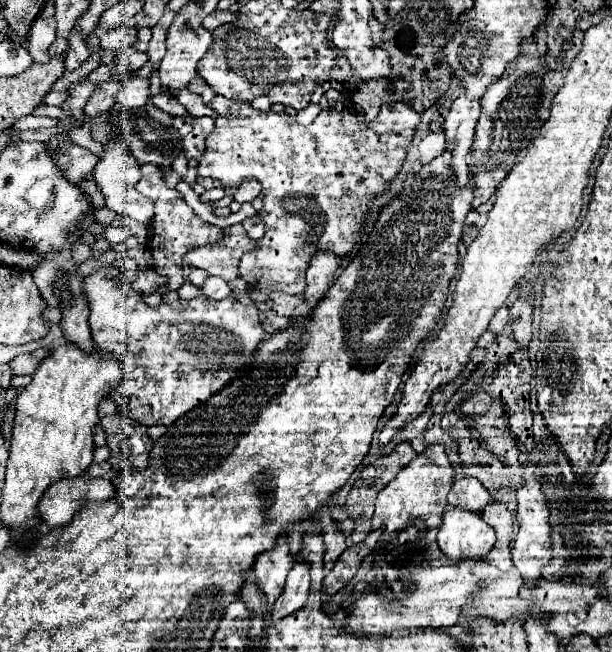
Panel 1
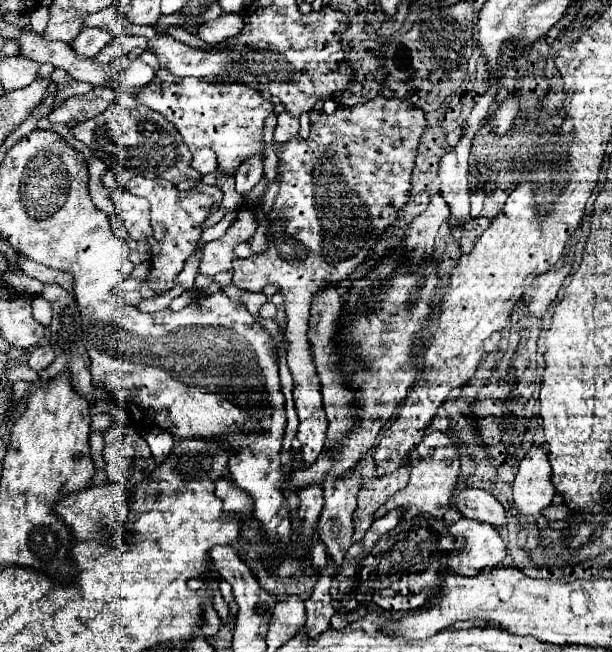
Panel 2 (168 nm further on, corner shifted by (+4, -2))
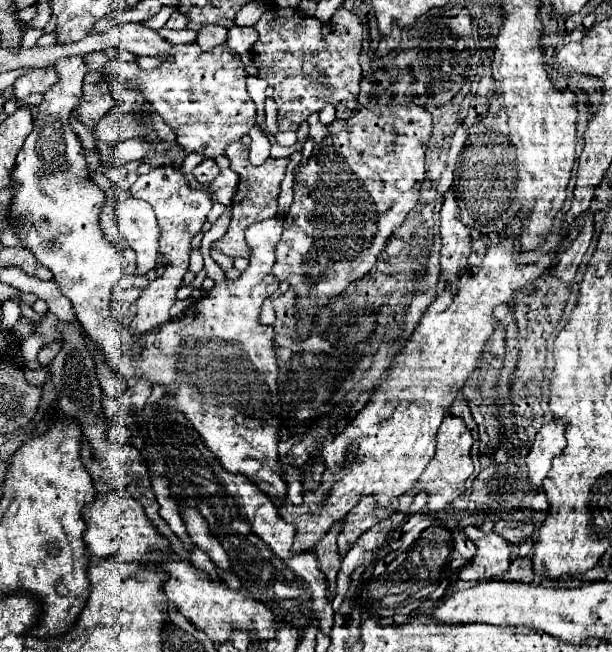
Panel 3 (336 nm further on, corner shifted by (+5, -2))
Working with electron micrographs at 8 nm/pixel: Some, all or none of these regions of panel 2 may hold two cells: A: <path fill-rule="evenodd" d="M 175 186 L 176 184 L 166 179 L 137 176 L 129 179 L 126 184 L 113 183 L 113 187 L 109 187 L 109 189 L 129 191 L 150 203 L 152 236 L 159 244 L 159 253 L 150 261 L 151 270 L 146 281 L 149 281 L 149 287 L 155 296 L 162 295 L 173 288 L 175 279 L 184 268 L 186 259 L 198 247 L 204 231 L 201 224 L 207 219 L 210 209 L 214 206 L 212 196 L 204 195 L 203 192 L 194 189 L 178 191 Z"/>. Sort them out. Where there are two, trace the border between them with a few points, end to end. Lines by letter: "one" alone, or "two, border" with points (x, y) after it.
A: one

